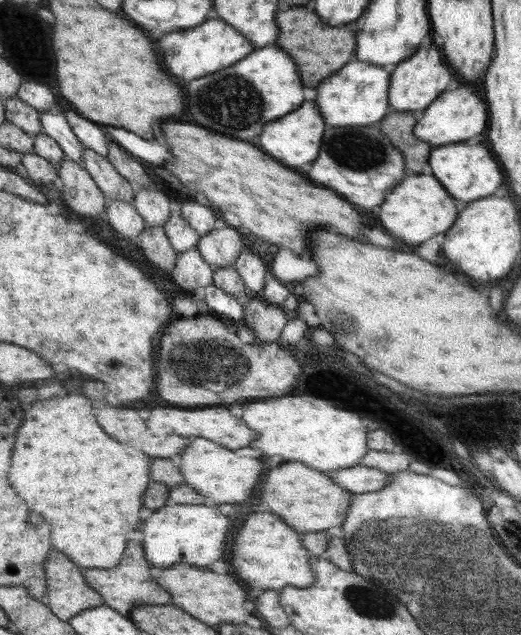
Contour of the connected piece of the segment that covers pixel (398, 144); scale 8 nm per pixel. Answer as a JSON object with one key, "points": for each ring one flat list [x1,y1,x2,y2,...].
{"points":[[391,111,385,115,379,122,380,131,388,136,392,141,392,145,403,153,404,164,407,166,407,171,410,174,432,174,431,164,428,163,431,158,431,150,433,147,426,142,421,142,415,135,415,126,419,119,419,113,413,112,397,112]]}

